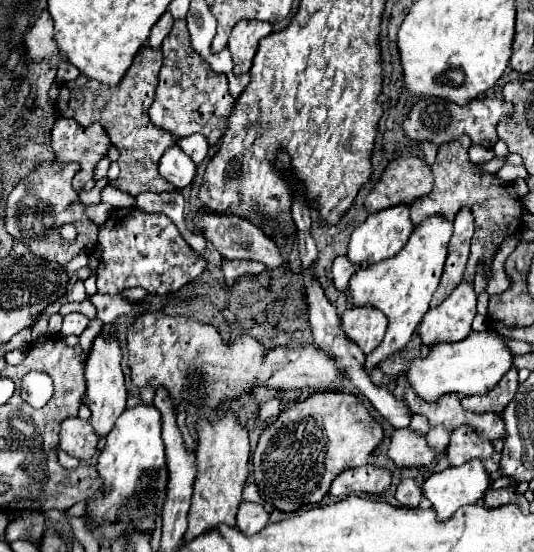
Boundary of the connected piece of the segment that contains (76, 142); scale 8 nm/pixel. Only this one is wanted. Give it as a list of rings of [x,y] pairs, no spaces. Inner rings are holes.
[[[59,117],[51,131],[51,143],[57,161],[79,163],[81,169],[73,177],[73,189],[81,191],[89,179],[93,179],[95,165],[107,155],[111,141],[105,129],[97,123],[81,127],[77,121]]]

